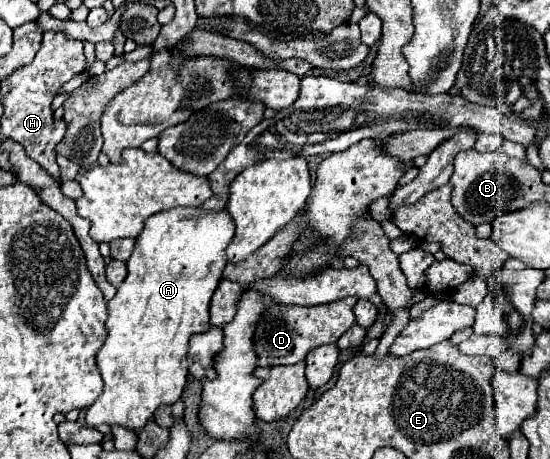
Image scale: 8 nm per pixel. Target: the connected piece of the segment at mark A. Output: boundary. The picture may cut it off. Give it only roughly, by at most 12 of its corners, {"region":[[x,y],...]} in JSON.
{"region":[[228,209],[144,221],[108,303],[98,423],[180,399],[188,339],[234,237]]}

